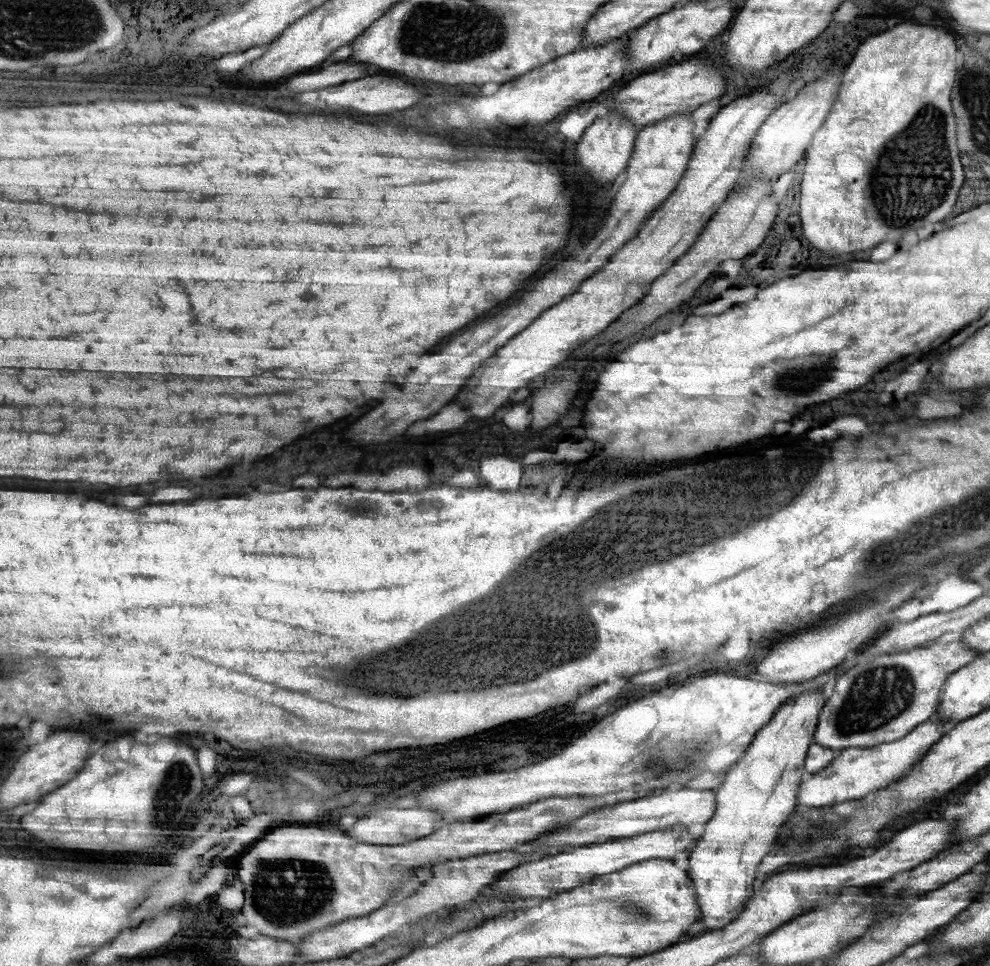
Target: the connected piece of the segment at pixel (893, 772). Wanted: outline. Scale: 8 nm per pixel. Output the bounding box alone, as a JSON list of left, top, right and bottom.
[799,720,949,808]

